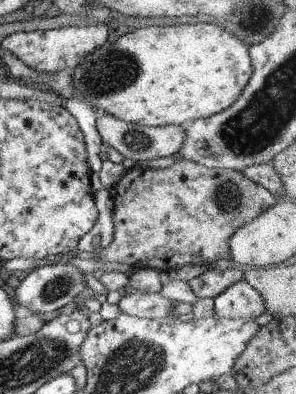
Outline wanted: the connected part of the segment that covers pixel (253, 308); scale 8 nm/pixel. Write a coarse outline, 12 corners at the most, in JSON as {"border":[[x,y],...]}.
{"border":[[243,279],[213,298],[216,318],[256,318],[264,302]]}

